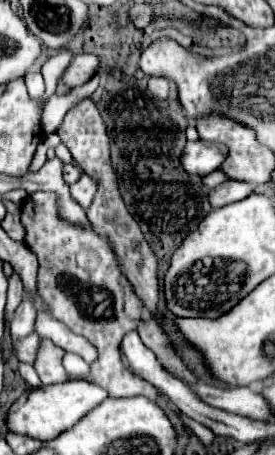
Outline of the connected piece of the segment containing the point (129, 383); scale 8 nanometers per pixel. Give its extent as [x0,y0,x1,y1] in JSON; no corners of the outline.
[22,192,156,402]

